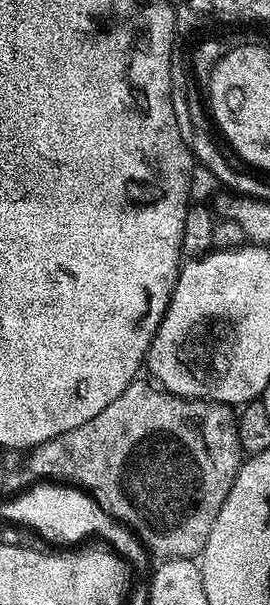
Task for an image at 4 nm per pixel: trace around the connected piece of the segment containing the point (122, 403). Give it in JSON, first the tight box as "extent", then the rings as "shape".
{"extent":[25,380,244,560],"shape":[[[135,380],[131,386],[124,388],[124,392],[120,392],[120,396],[116,396],[116,400],[112,400],[112,404],[108,404],[108,408],[104,408],[104,412],[92,416],[92,420],[88,420],[88,424],[80,424],[80,428],[72,428],[68,432],[55,438],[49,438],[44,444],[34,447],[25,457],[27,458],[26,468],[32,475],[38,477],[35,479],[53,480],[58,484],[73,483],[85,490],[94,501],[100,504],[100,508],[104,508],[110,513],[111,518],[121,522],[127,528],[132,528],[133,533],[137,535],[151,555],[159,554],[157,557],[162,560],[167,558],[194,560],[201,555],[204,544],[208,540],[208,532],[212,532],[212,524],[216,524],[216,516],[244,461],[238,435],[238,416],[231,407],[219,402],[205,402],[199,398],[181,398],[175,394],[169,394],[167,390],[163,390],[149,381],[146,381],[147,383],[142,381]]]}

